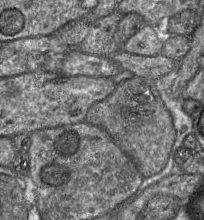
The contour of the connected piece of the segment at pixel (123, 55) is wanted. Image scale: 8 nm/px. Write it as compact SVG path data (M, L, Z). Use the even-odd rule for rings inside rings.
M123 49L111 56L121 70L127 70L136 76L156 80L175 69L179 61L175 61L163 54L142 56L131 54Z

